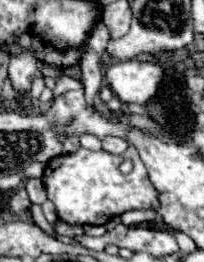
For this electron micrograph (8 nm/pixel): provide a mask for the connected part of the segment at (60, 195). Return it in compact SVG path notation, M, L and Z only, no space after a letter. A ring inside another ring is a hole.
M128 146L128 150L122 156L108 154L104 150L92 152L86 148L80 148L74 154L56 156L46 164L42 182L46 186L48 198L56 206L56 214L60 220L66 220L66 224L106 224L116 214L124 214L128 210L158 210L160 200L158 192L152 186L146 166L142 164L138 150L134 146ZM124 158L130 158L134 162L134 170L130 174L120 174L118 166Z

